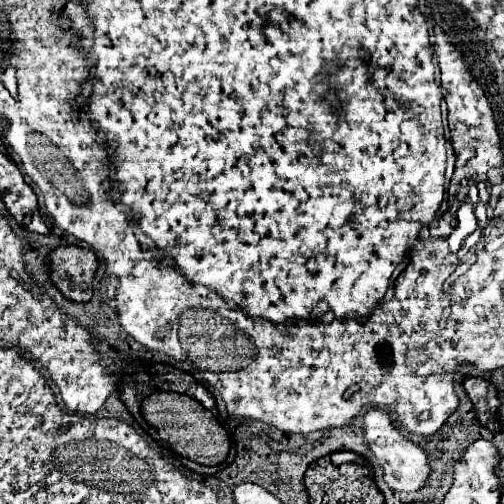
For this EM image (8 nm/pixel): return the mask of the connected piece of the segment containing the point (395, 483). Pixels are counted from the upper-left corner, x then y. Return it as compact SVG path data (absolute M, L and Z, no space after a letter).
M369 410L363 416L363 438L367 448L373 452L373 456L379 460L379 466L383 468L383 480L387 482L389 488L393 490L403 490L403 492L415 492L419 490L429 474L429 458L425 450L409 442L389 420L389 414L383 410Z

